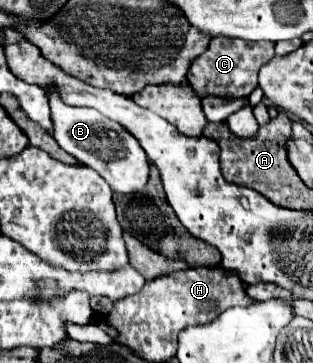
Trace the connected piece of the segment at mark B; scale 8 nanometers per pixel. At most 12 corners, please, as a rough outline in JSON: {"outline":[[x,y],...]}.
{"outline":[[48,97],[54,139],[116,193],[150,169],[140,143],[100,111]]}

